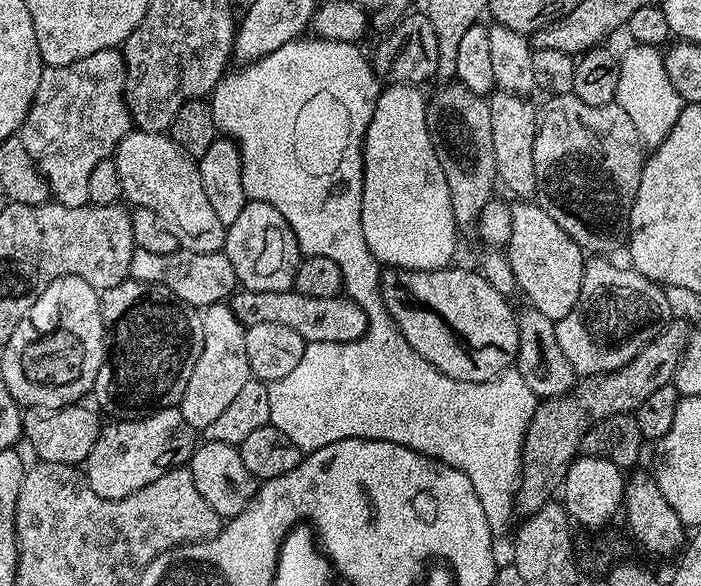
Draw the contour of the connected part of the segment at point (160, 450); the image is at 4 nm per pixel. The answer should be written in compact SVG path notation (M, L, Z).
M176 406L162 408L139 418L120 418L108 423L101 427L98 442L94 442L94 450L90 450L86 461L88 485L90 490L94 490L94 494L98 494L98 498L121 500L142 490L142 486L150 486L150 482L162 478L162 474L166 474L171 468L185 467L198 447L197 429L191 428Z

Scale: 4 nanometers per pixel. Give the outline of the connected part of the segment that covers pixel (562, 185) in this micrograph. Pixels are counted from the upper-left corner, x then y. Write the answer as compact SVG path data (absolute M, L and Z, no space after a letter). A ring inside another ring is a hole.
M552 96L538 112L536 137L534 138L534 174L536 175L535 203L578 246L588 254L612 254L615 248L623 249L628 238L630 210L638 194L638 182L642 182L642 170L646 149L640 140L630 114L618 103L606 106L586 106L577 96Z

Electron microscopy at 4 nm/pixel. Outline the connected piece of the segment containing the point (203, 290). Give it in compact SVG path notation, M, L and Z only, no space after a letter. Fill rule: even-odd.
M141 248L136 249L134 258L130 262L130 270L128 271L129 277L133 281L139 282L141 285L147 286L149 284L159 284L161 288L173 292L179 300L184 300L187 304L197 310L203 310L209 308L212 304L218 304L227 301L231 297L232 293L237 291L238 285L236 282L236 275L234 274L234 266L230 266L230 258L225 256L223 251L219 252L186 252L183 250L177 250L170 254L150 254L150 250L142 250Z

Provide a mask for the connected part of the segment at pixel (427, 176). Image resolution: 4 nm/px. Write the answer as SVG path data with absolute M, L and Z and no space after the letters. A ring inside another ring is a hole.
M394 84L381 91L374 106L372 121L364 135L364 189L360 221L366 246L370 246L370 254L374 254L381 265L410 271L437 271L453 263L458 227L446 174L438 162L432 133L428 131L428 102L425 93L420 91L414 84Z

